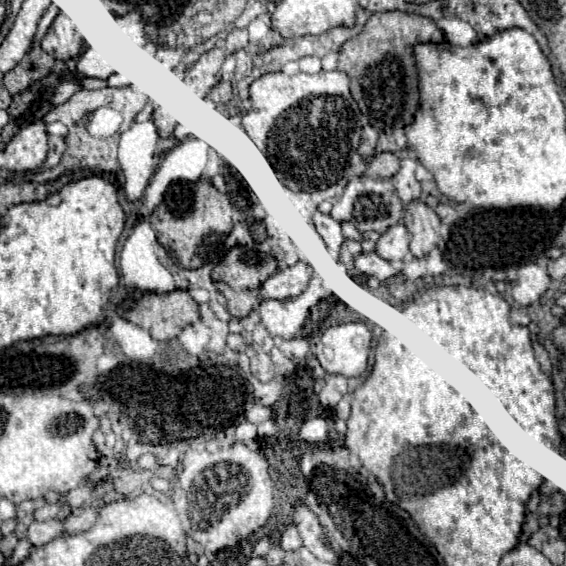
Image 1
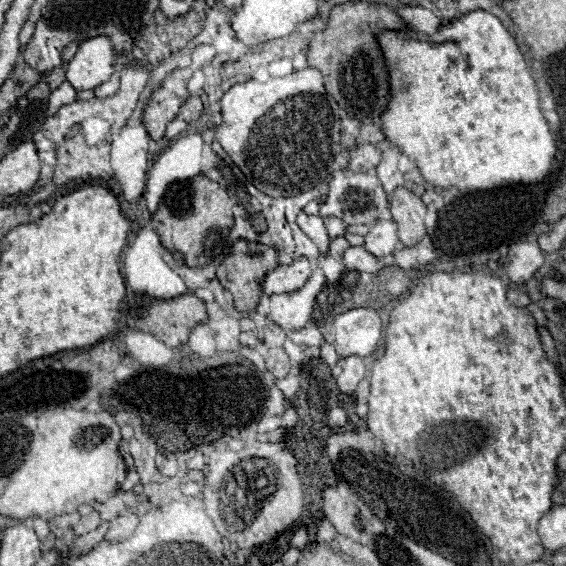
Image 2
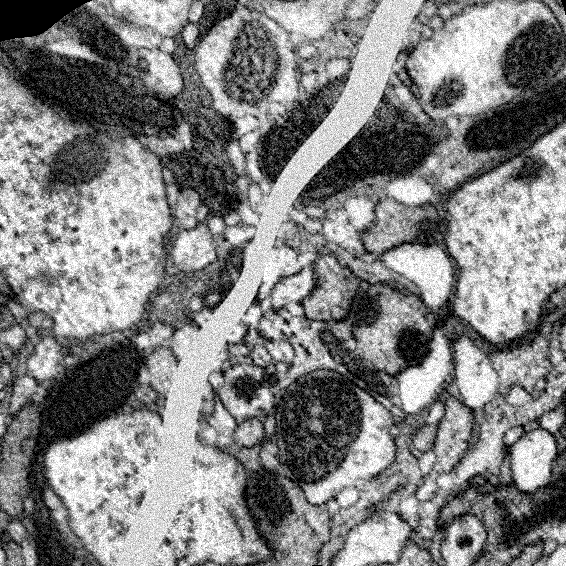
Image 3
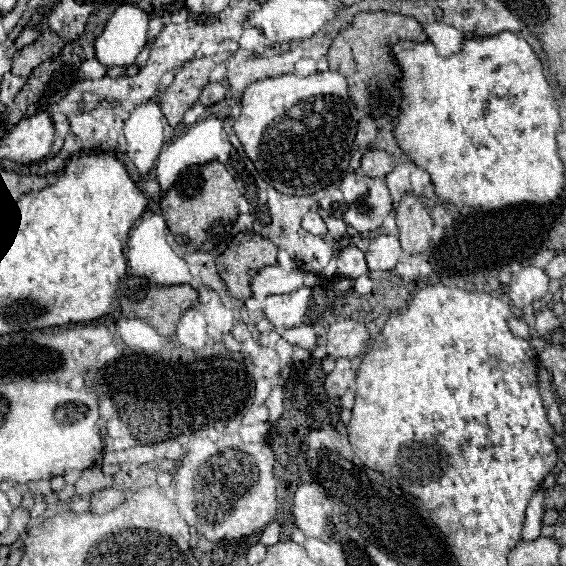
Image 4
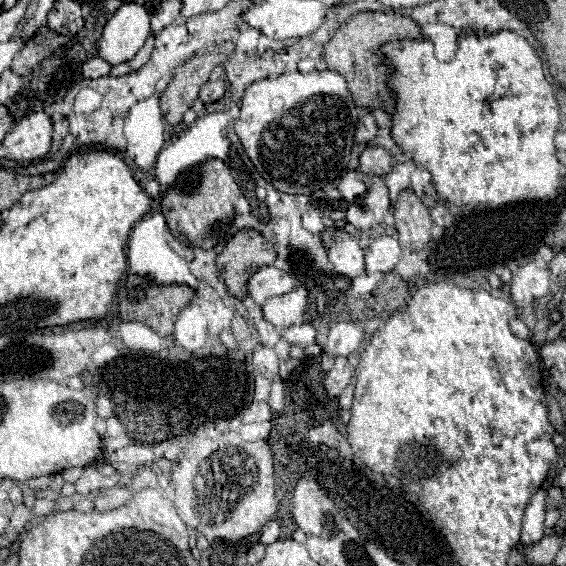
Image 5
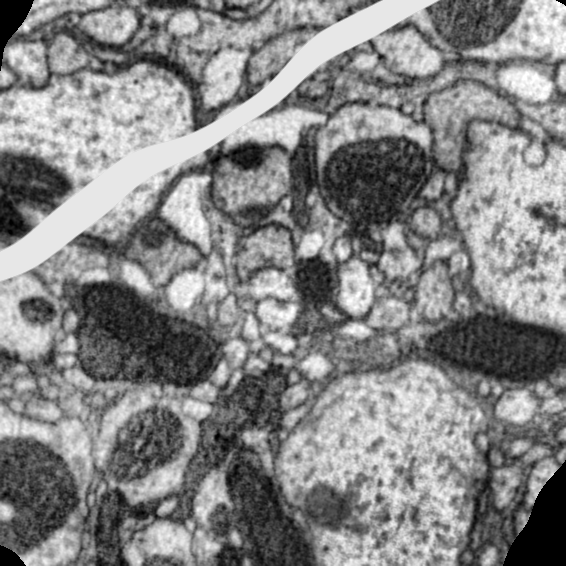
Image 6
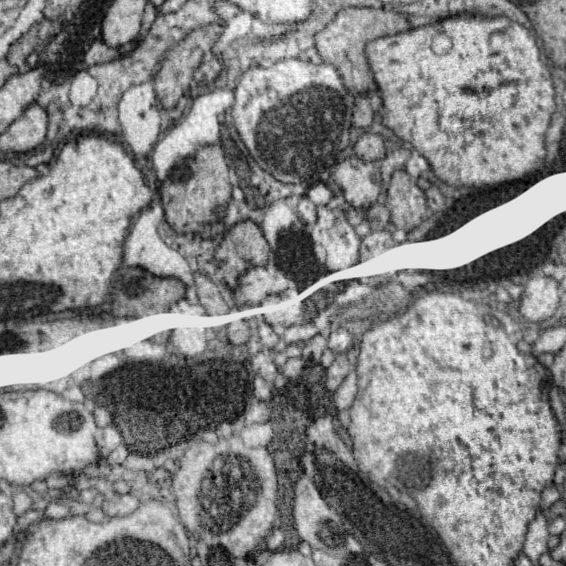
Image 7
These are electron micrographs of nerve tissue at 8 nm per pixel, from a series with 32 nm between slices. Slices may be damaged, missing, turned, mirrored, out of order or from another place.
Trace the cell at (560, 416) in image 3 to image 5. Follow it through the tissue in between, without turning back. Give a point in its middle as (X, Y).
(97, 67)

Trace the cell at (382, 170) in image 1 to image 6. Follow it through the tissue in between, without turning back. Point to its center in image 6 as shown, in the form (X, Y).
(426, 222)

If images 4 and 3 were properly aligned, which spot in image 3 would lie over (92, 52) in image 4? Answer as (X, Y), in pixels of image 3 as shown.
(555, 438)

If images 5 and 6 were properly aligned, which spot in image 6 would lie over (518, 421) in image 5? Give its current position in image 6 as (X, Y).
(438, 522)

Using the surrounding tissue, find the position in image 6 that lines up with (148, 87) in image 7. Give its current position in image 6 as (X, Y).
(244, 55)

